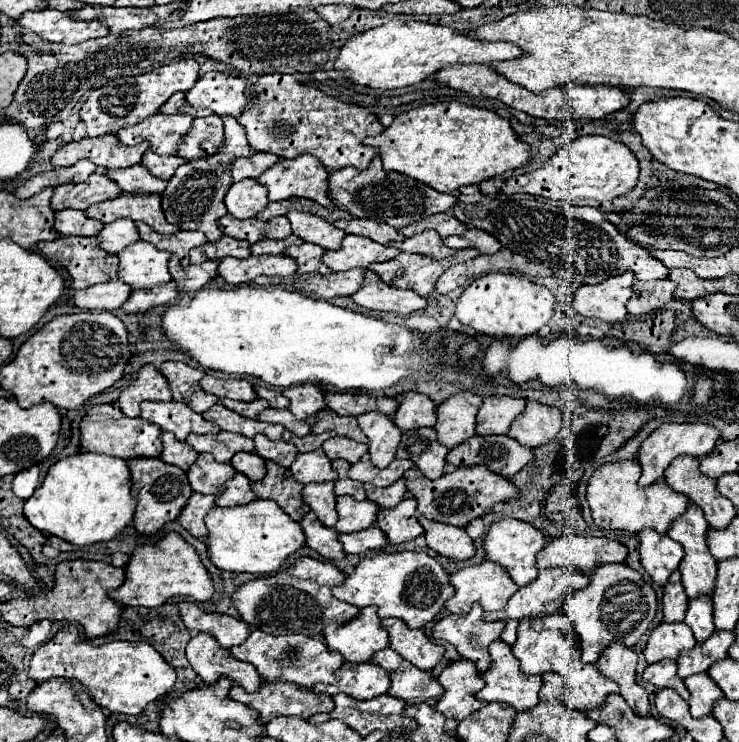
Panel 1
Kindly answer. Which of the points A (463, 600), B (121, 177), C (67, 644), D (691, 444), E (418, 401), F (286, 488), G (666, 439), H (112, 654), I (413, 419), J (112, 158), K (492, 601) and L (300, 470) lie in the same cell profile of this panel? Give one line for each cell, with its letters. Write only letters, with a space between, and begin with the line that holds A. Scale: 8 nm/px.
A K
B
C H
D G
E I
F
J
L

